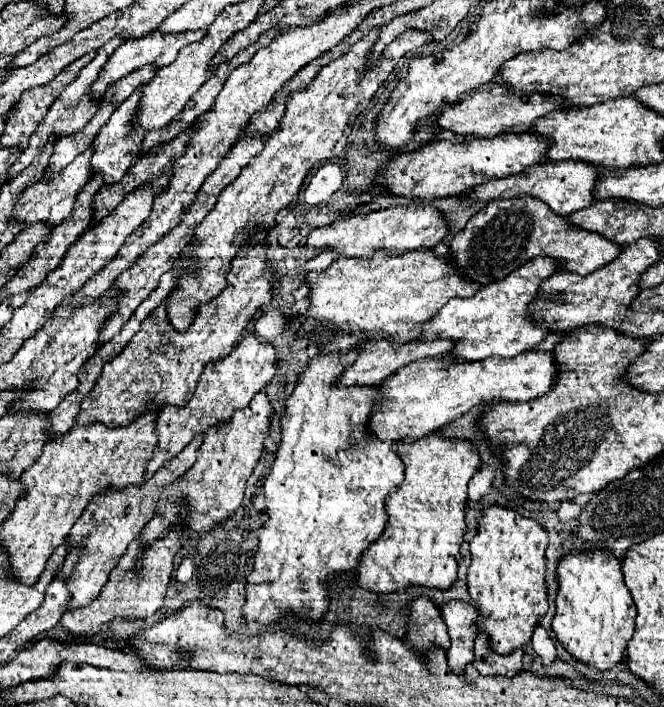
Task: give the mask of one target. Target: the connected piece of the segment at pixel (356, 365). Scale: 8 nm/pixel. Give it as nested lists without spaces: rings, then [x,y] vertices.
[[[378,340],[378,342],[366,342],[360,348],[358,358],[338,376],[336,386],[376,386],[382,380],[386,380],[388,376],[392,376],[398,368],[414,362],[414,360],[422,360],[422,358],[434,358],[440,354],[450,352],[450,346],[454,346],[452,340],[434,340],[434,342],[406,342],[406,344],[398,344],[398,342],[390,342],[390,340]]]

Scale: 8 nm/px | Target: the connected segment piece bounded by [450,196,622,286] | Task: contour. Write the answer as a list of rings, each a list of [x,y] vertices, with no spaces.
[[[520,196],[510,200],[494,200],[474,214],[464,230],[450,240],[450,258],[458,264],[462,276],[484,286],[506,278],[510,272],[536,256],[554,258],[560,270],[590,274],[620,254],[622,248],[618,248],[616,242],[610,242],[600,234],[578,230],[566,222],[568,220],[564,216],[552,212],[538,198]]]

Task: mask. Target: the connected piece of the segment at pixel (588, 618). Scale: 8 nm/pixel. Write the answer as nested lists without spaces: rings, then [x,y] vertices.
[[[602,550],[570,554],[558,564],[558,580],[560,590],[552,632],[572,658],[602,672],[614,668],[624,658],[636,618],[636,606],[624,586],[620,560]]]

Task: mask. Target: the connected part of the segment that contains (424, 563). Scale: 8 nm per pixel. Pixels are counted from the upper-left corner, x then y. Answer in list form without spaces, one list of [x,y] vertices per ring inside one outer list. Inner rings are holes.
[[[420,438],[416,442],[398,442],[398,456],[404,462],[404,482],[386,496],[388,524],[384,534],[370,544],[358,568],[358,586],[370,592],[404,592],[410,586],[428,586],[446,590],[456,582],[456,556],[466,532],[466,486],[480,468],[478,452],[470,442],[448,438]]]

